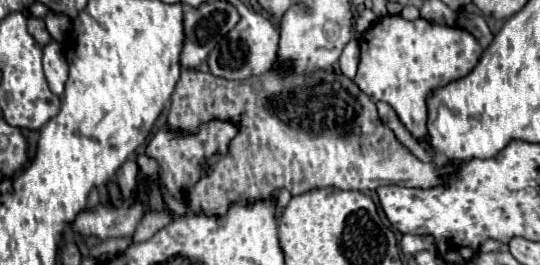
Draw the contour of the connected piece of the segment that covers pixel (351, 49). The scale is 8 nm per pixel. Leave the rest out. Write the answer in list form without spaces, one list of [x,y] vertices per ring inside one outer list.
[[[350,40],[340,56],[340,68],[342,68],[342,74],[348,76],[348,78],[354,78],[356,76],[356,68],[358,68],[358,62],[360,62],[360,48],[358,48],[358,42],[356,40]]]

